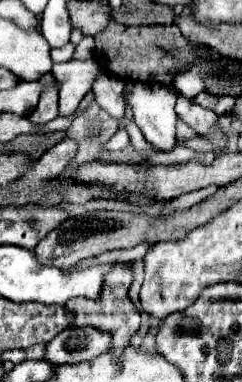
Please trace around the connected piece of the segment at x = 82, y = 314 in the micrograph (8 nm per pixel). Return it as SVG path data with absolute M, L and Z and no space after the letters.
M124 267L116 269L116 273L112 273L112 277L108 277L108 289L104 289L104 293L96 299L96 301L88 301L88 299L72 299L66 309L76 313L76 323L78 327L84 325L92 325L100 331L110 331L112 333L112 355L120 355L128 345L130 345L130 335L138 331L140 327L140 311L136 309L136 305L132 303L132 299L128 297L128 287L134 281L132 271L126 271Z

